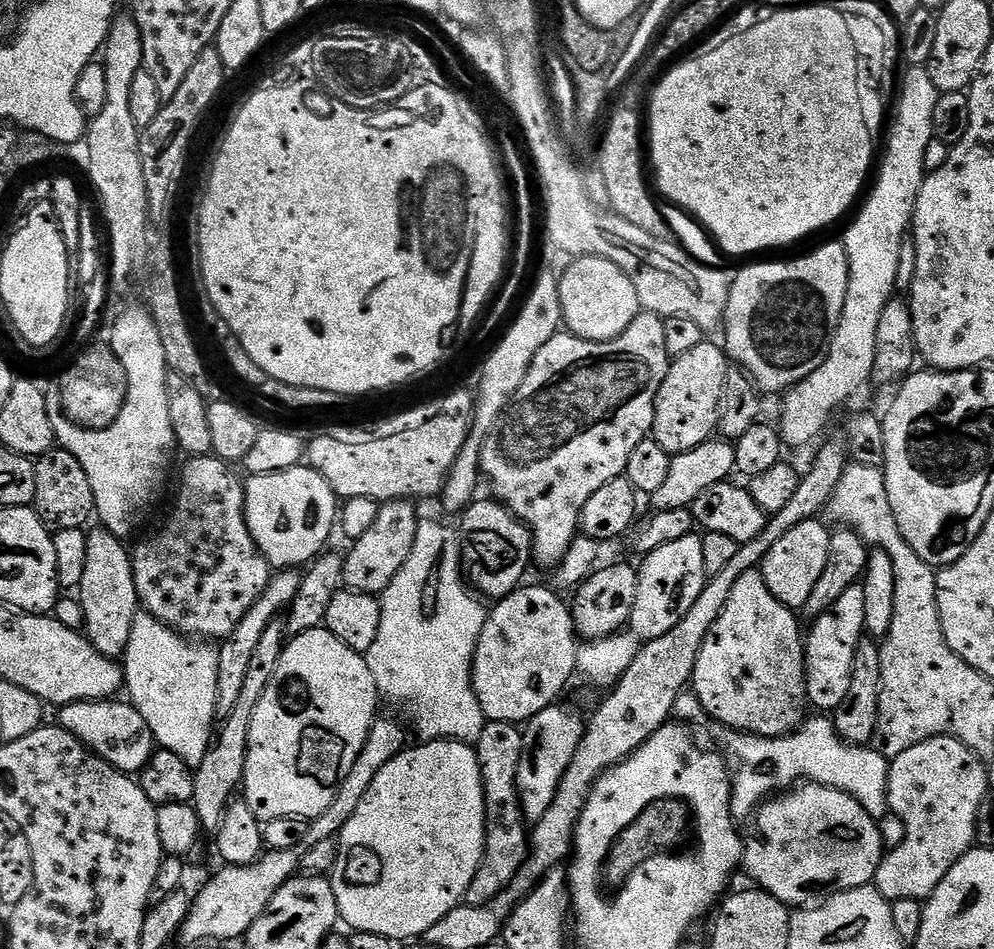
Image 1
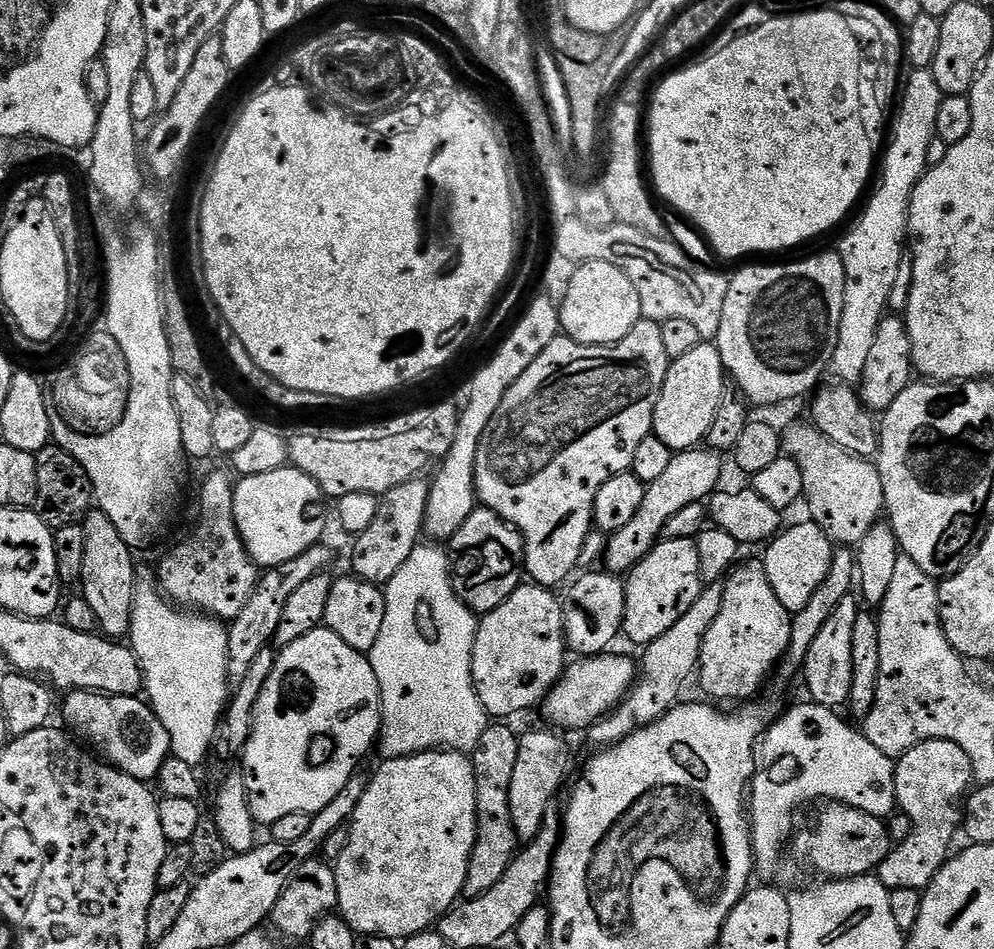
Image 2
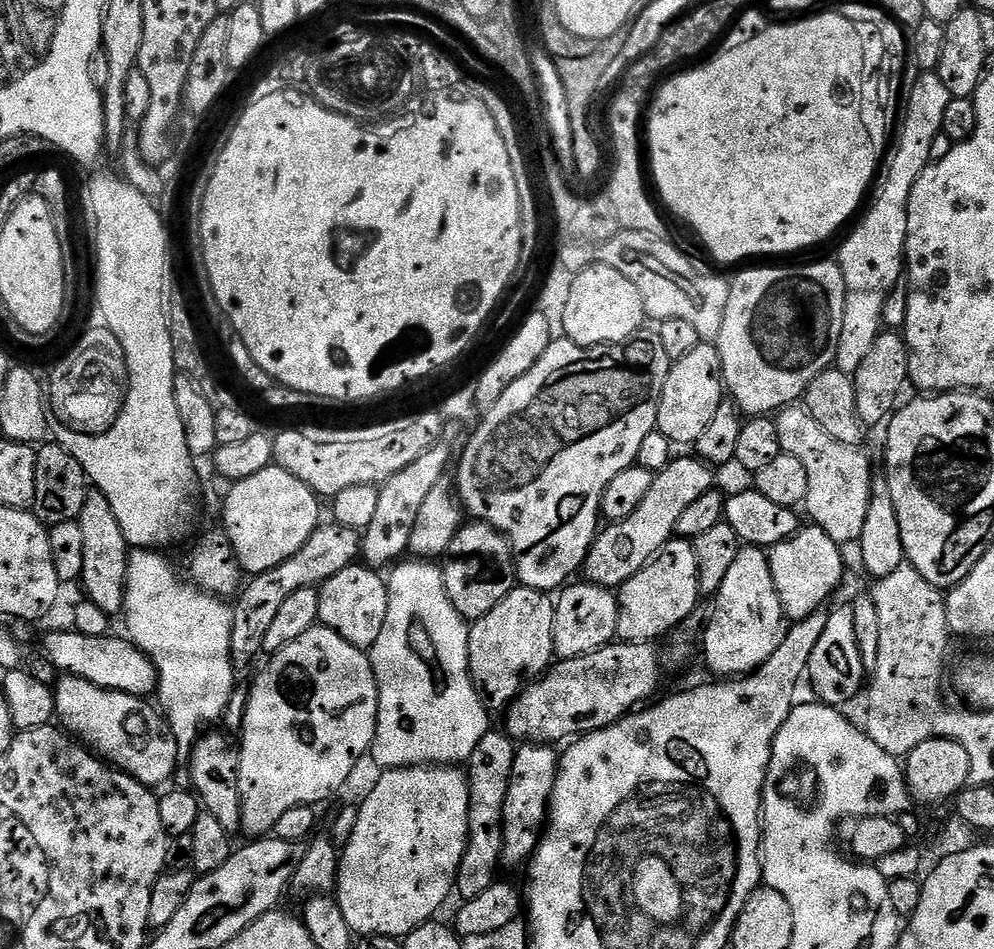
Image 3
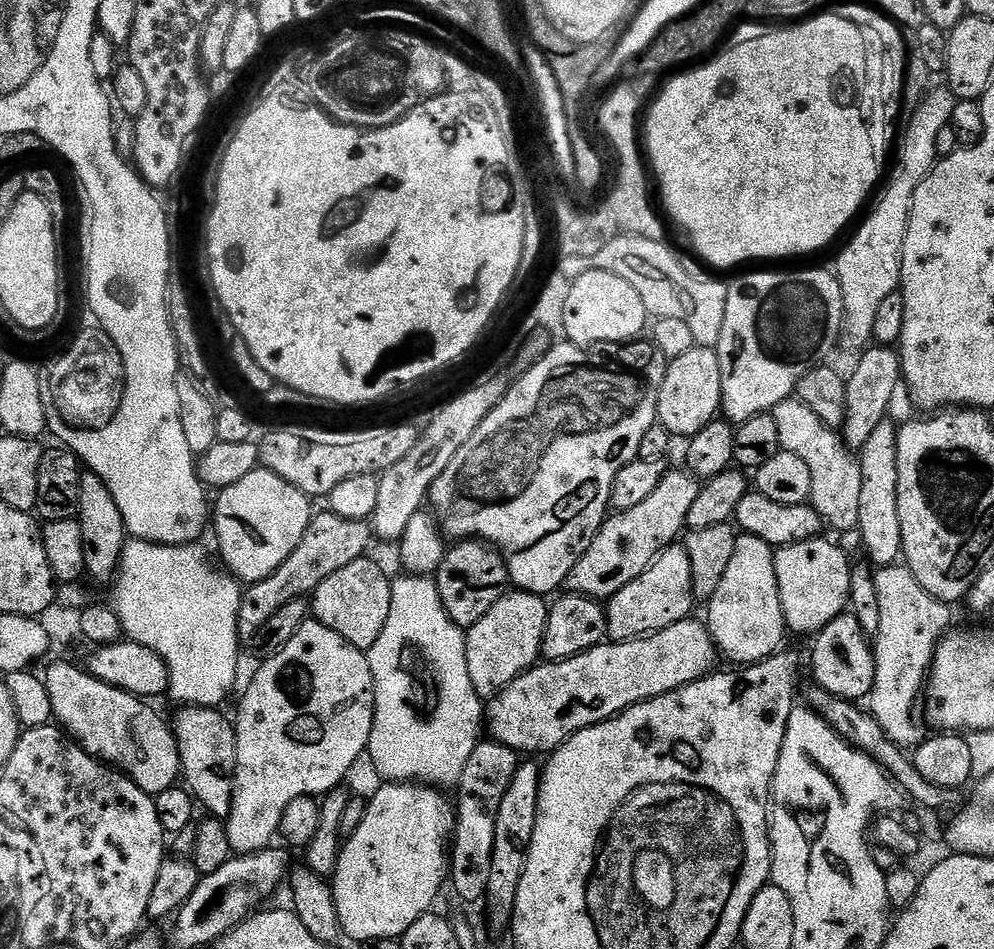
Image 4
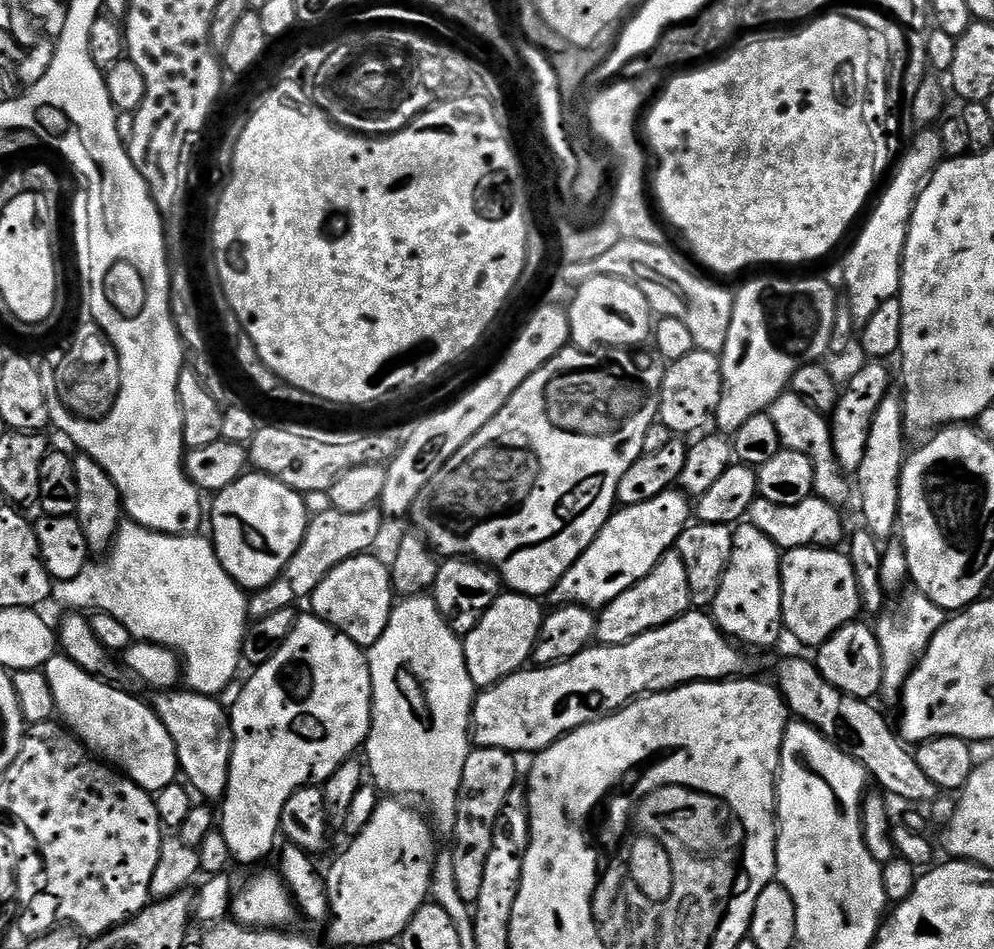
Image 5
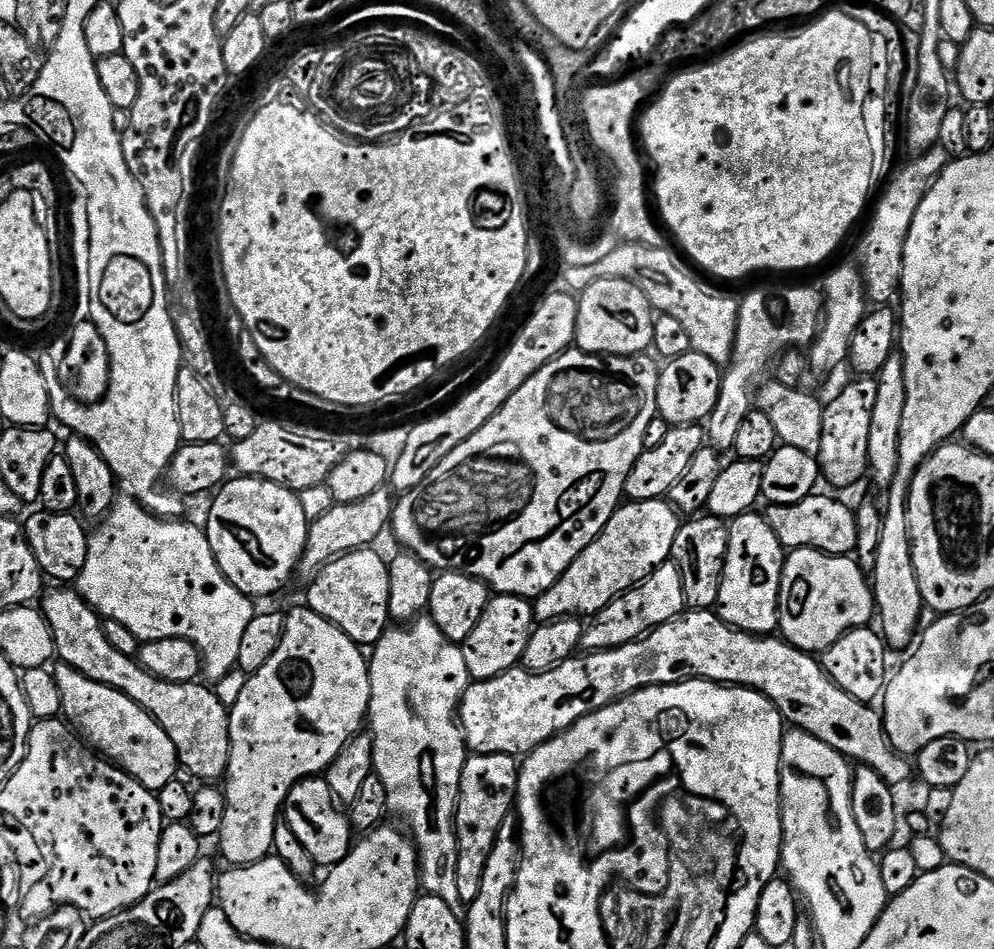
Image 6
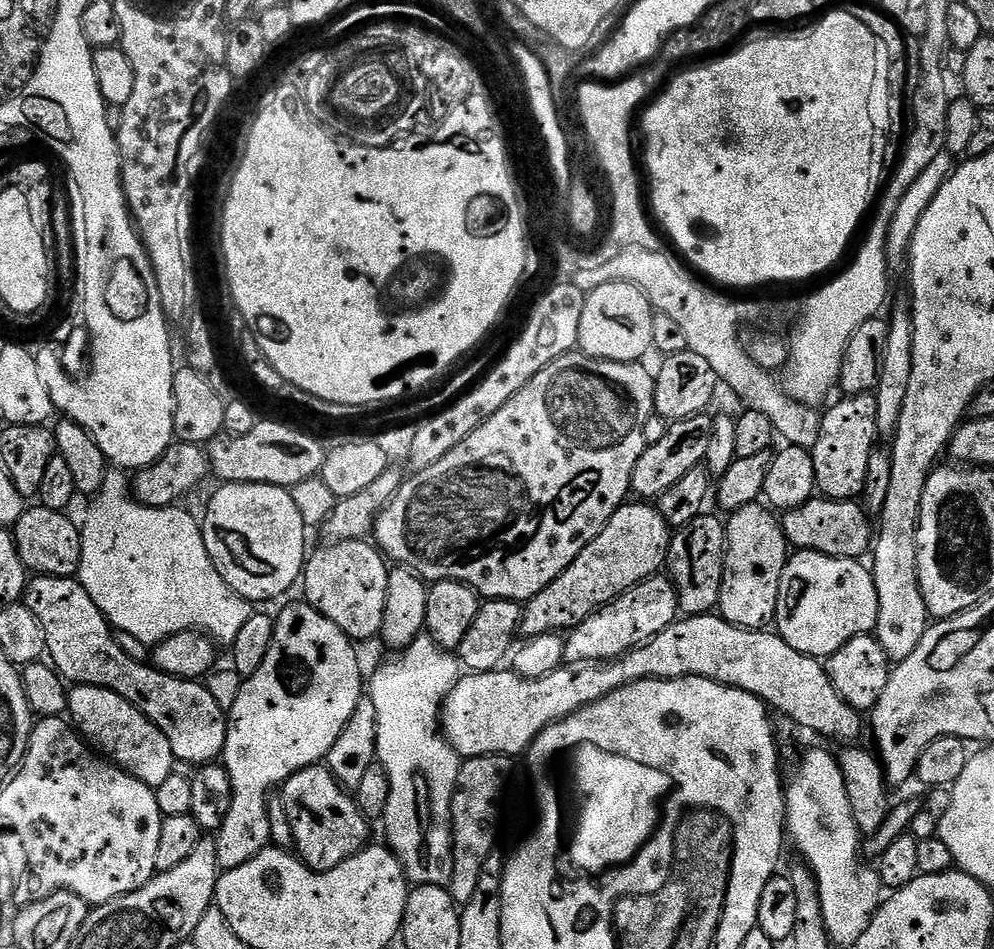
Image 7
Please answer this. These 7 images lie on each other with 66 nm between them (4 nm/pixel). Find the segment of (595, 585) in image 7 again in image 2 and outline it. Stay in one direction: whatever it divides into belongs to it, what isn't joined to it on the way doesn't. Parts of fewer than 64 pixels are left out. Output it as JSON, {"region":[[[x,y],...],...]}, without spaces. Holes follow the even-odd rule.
{"region":[[[697,446],[688,449],[687,452],[675,453],[670,462],[670,467],[662,473],[653,484],[647,485],[642,498],[642,506],[634,518],[622,530],[611,533],[607,537],[608,553],[604,560],[607,571],[613,574],[627,574],[632,567],[661,539],[666,522],[691,504],[698,504],[707,501],[712,493],[721,487],[720,475],[724,472],[724,464],[721,453],[713,452],[704,446]]]}

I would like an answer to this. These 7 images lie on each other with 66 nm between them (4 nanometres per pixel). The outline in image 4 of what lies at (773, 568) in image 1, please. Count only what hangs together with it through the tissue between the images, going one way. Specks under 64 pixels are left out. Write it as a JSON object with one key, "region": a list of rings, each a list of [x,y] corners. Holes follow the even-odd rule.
{"region":[[[824,539],[803,540],[797,544],[785,544],[775,549],[778,590],[784,622],[789,633],[797,632],[800,636],[811,637],[821,632],[834,618],[845,615],[849,607],[848,596],[852,593],[852,564],[838,545]]]}

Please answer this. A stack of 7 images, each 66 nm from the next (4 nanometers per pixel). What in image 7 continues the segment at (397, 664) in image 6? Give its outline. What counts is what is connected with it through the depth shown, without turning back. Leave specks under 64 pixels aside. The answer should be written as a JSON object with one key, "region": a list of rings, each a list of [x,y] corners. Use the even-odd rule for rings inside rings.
{"region":[[[422,634],[411,646],[403,649],[393,660],[388,660],[376,673],[366,688],[367,699],[374,702],[378,714],[378,742],[376,758],[390,778],[390,802],[382,817],[384,832],[388,835],[387,847],[395,852],[404,864],[404,873],[413,885],[429,884],[447,888],[454,878],[452,857],[452,795],[458,782],[458,770],[462,763],[442,735],[440,707],[456,681],[462,675],[462,665],[451,651],[439,648],[431,636]]]}

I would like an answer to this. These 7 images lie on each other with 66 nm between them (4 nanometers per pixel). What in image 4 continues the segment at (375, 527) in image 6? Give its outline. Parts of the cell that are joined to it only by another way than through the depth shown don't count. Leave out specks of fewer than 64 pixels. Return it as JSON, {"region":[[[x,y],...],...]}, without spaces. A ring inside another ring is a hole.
{"region":[[[330,510],[313,515],[306,526],[306,534],[302,534],[302,542],[294,546],[294,554],[270,574],[270,578],[262,578],[257,584],[247,585],[240,593],[238,606],[237,633],[241,641],[250,642],[256,637],[256,631],[266,626],[269,618],[286,602],[311,597],[330,574],[342,570],[342,566],[350,566],[350,562],[365,559],[368,547],[374,544],[371,523],[363,520],[344,520]]]}

